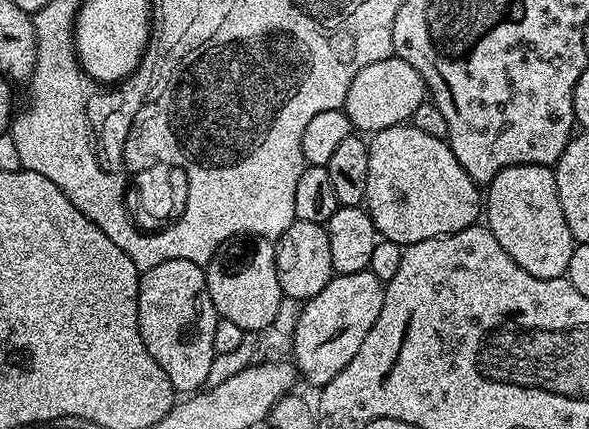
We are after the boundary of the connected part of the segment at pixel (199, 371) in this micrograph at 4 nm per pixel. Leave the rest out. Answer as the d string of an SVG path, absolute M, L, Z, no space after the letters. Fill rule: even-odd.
M168 259L156 263L156 267L145 270L138 278L138 326L144 339L144 347L148 347L148 355L160 363L160 371L168 375L168 383L172 383L175 394L189 395L199 392L208 379L208 370L212 366L216 354L212 347L212 339L216 339L216 323L220 320L216 307L212 303L212 295L208 295L205 268L188 259Z

